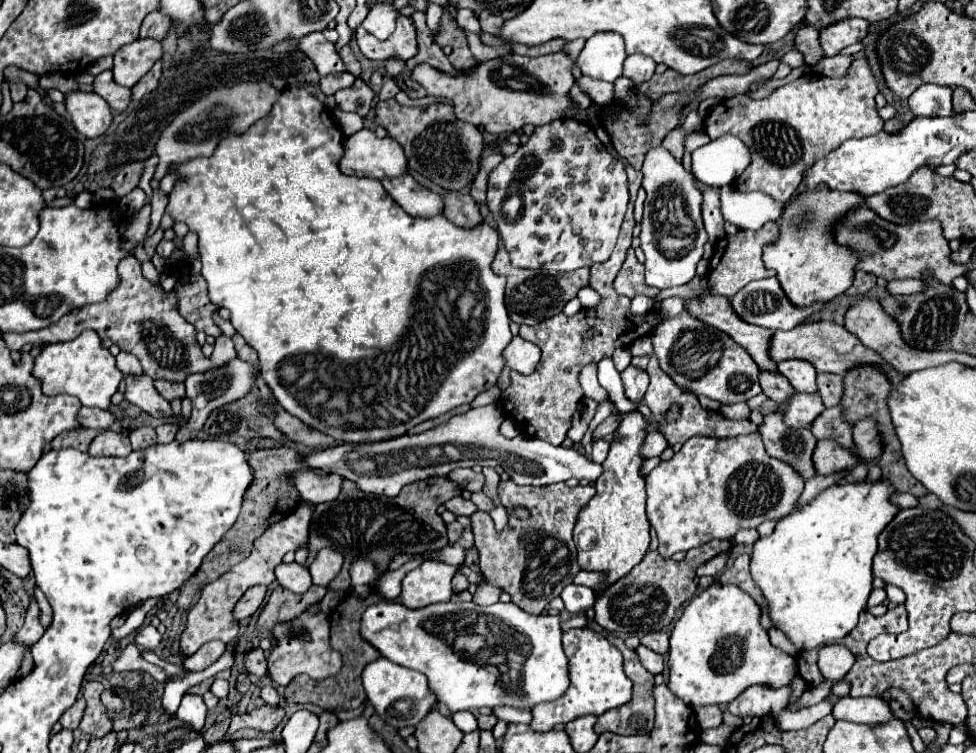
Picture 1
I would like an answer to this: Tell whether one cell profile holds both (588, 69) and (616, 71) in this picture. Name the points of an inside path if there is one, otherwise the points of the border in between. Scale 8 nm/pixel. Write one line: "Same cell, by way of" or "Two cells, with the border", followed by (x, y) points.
Same cell, by way of (602, 65)

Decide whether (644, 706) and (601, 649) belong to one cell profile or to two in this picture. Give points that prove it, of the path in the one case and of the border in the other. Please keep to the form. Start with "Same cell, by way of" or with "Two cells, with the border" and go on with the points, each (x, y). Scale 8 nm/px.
Two cells, with the border (597, 717), (616, 708), (624, 707), (624, 704), (628, 704), (633, 696), (633, 682), (624, 672), (622, 653), (607, 638)

